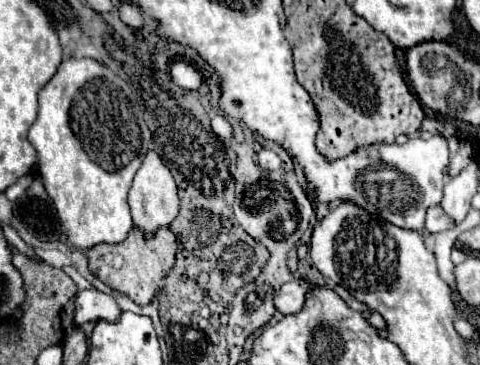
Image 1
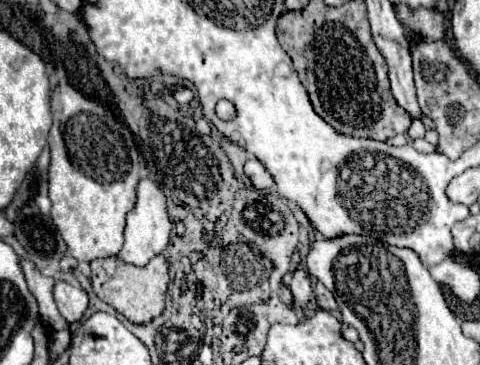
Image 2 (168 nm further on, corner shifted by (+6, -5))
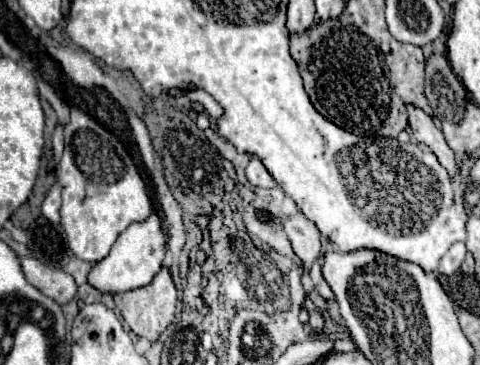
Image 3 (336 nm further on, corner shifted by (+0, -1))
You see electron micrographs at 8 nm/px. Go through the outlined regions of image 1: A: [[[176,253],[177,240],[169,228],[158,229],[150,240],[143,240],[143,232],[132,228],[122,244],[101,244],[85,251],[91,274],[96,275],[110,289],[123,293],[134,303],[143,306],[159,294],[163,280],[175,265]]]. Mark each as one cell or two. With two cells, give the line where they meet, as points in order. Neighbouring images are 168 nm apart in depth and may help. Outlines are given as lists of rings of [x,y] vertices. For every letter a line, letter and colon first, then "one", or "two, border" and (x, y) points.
A: one

